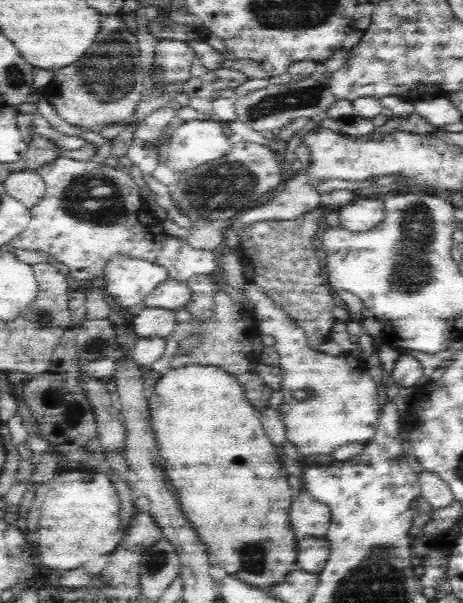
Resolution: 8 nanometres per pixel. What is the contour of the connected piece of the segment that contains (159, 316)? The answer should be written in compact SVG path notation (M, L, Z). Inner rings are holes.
M146 307L130 323L130 332L140 338L170 336L176 328L174 311L164 308Z

